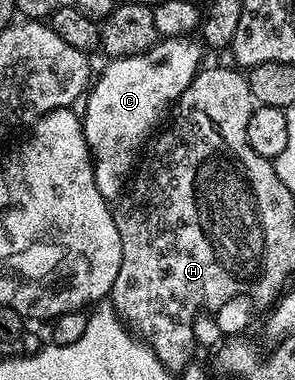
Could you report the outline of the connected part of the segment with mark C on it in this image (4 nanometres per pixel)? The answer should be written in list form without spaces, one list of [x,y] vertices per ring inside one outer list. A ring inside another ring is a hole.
[[[165,37],[138,55],[123,57],[122,59],[109,59],[106,62],[106,67],[101,71],[101,76],[98,79],[96,76],[95,82],[88,88],[87,98],[84,100],[84,103],[86,102],[85,111],[83,110],[85,140],[93,160],[95,185],[101,196],[107,201],[116,200],[126,190],[127,180],[130,178],[143,148],[150,142],[154,132],[158,130],[157,122],[161,118],[164,120],[170,114],[177,98],[185,92],[187,85],[191,85],[191,81],[198,71],[202,70],[202,44],[197,39],[195,41],[189,38]]]

